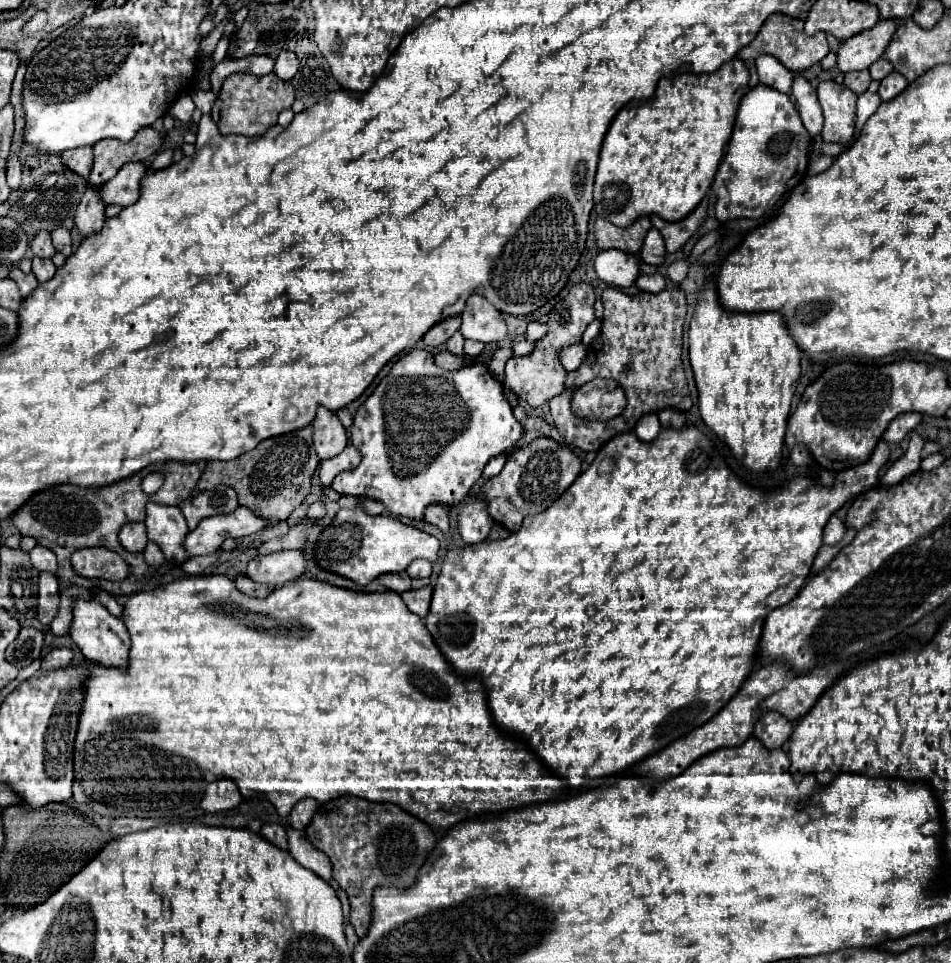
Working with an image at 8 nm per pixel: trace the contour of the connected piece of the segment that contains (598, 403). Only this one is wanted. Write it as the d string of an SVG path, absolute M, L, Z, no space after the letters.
M596 378L576 389L572 395L572 411L582 419L608 421L618 417L624 407L624 389L613 379Z

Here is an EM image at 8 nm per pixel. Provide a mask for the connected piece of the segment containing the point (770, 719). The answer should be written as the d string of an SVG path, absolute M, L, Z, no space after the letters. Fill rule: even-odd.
M774 711L762 715L754 729L754 737L758 737L766 749L780 749L790 737L790 733L792 723L784 715Z

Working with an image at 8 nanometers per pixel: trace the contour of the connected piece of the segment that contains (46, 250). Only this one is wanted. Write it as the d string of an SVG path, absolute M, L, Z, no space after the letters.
M40 231L34 241L32 241L32 253L36 257L52 257L56 253L54 245L52 245L52 235L50 231Z

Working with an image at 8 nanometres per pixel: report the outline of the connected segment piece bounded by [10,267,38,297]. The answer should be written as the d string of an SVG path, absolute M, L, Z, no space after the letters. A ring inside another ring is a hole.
M12 267L12 269L10 269L10 277L18 283L18 287L20 287L20 295L22 295L22 297L26 297L28 291L32 291L34 287L38 287L36 277L34 277L32 273L22 273L18 267Z

